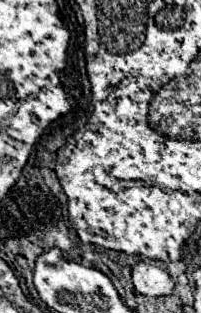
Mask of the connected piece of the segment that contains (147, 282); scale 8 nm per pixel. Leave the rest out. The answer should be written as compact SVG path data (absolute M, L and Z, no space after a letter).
M139 261L137 265L131 267L131 277L133 277L133 285L141 295L149 295L149 297L167 297L173 293L173 279L171 275L153 263L145 263Z

